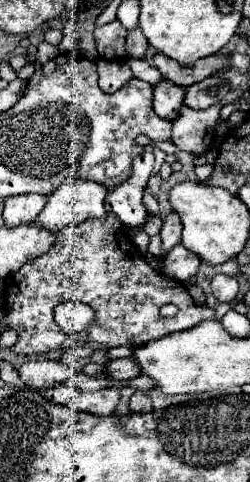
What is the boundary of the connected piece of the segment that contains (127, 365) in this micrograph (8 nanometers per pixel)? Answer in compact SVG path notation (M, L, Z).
M126 357L126 359L114 359L114 361L106 363L106 375L116 379L116 381L134 379L134 377L140 375L140 369L136 369L136 363L130 357Z

